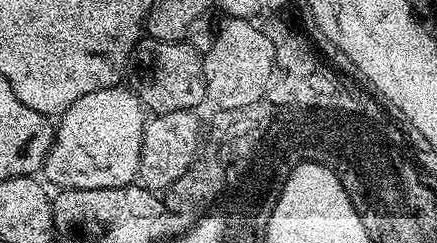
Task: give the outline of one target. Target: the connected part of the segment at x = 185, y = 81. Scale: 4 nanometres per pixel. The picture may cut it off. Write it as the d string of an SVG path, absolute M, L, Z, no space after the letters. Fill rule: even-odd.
M141 38L131 51L129 65L139 72L139 81L133 84L139 103L148 113L168 117L171 111L192 111L207 100L205 70L201 53L189 42L165 42Z

